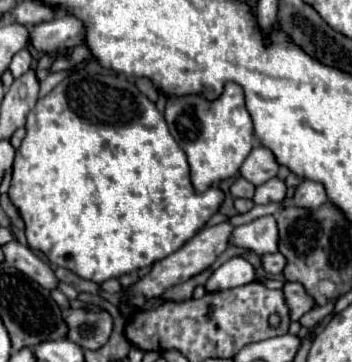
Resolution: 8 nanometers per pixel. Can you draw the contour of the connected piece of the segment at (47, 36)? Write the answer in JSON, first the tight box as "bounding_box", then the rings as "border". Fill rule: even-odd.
{"bounding_box":[30,16,82,54],"border":[[[56,16],[30,30],[30,44],[44,54],[58,54],[82,42],[82,22],[74,16]]]}

